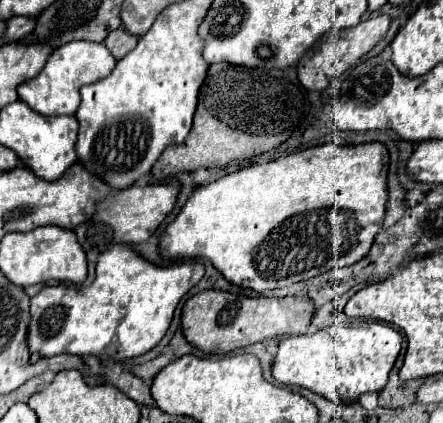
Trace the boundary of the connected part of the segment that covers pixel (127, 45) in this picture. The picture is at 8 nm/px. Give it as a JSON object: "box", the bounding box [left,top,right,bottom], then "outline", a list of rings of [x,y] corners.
{"box":[104,28,138,60],"outline":[[[118,28],[118,30],[114,30],[114,32],[104,40],[104,44],[106,44],[106,48],[112,52],[112,56],[114,56],[116,60],[120,60],[120,58],[124,58],[130,50],[136,48],[138,38],[132,36],[132,34],[128,34],[124,28]]]}

